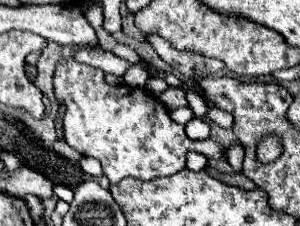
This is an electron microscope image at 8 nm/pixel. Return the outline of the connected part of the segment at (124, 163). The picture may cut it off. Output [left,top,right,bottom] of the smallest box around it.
[54,60,224,184]

